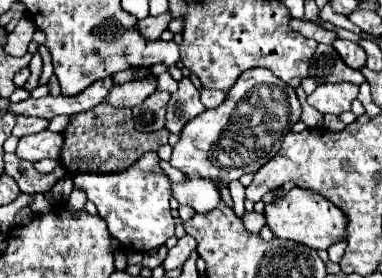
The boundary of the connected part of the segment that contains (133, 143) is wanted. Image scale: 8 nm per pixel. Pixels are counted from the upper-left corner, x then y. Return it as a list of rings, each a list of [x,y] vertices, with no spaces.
[[[98,104],[90,112],[72,116],[70,126],[64,130],[64,146],[60,162],[68,172],[122,172],[146,152],[156,152],[168,142],[168,130],[142,134],[136,132],[130,108],[114,108],[110,104]]]

